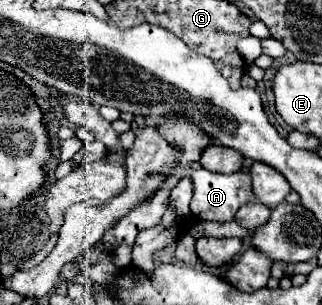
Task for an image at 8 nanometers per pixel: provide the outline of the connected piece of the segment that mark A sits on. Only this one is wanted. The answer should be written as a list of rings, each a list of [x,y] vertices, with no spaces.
[[[196,169],[196,171],[190,171],[190,179],[192,179],[192,189],[194,189],[190,211],[196,219],[226,223],[234,219],[236,211],[242,205],[256,201],[252,193],[252,179],[250,179],[250,173],[246,171],[236,171],[232,175],[220,175],[220,173],[212,173],[206,169]]]

